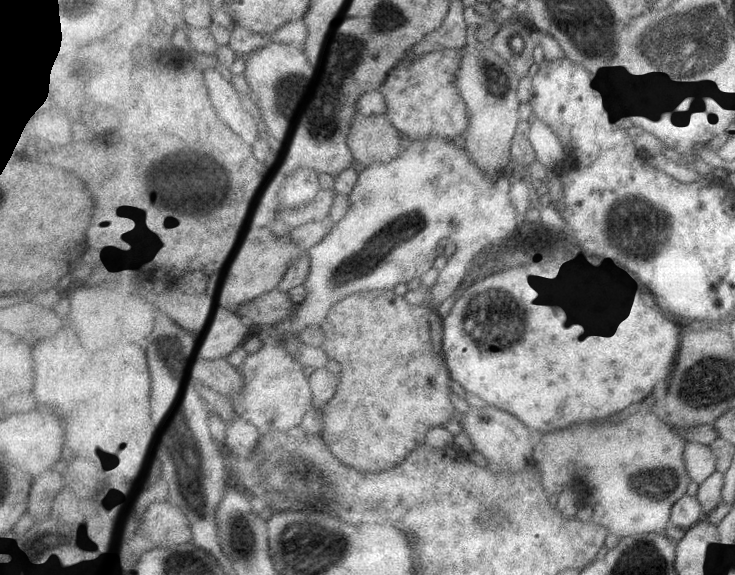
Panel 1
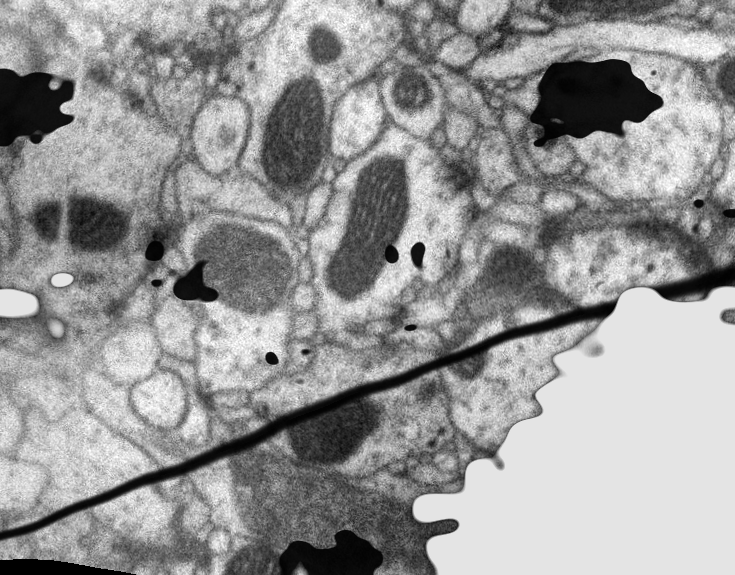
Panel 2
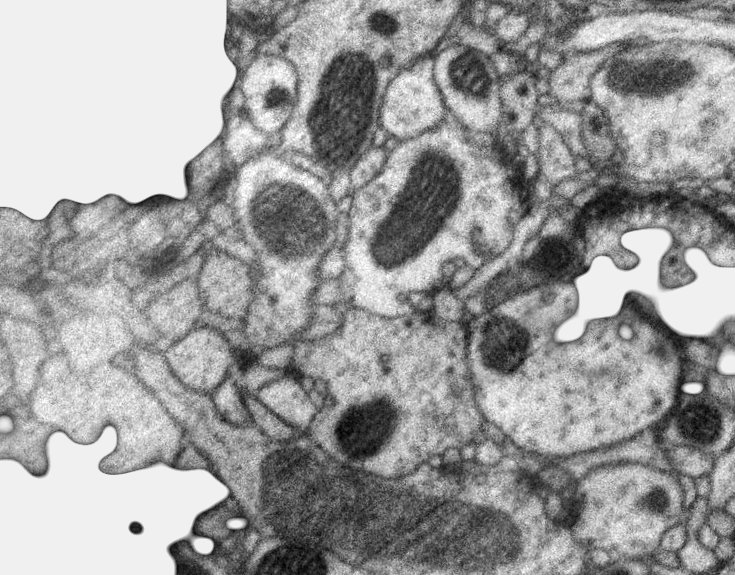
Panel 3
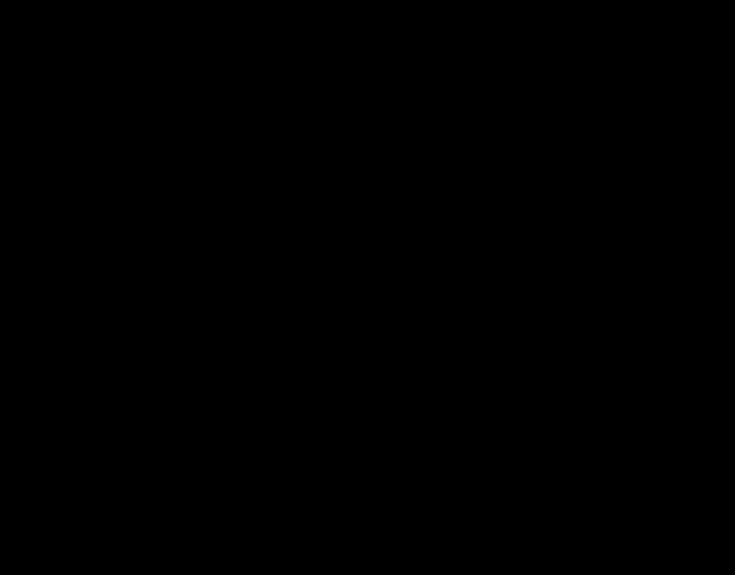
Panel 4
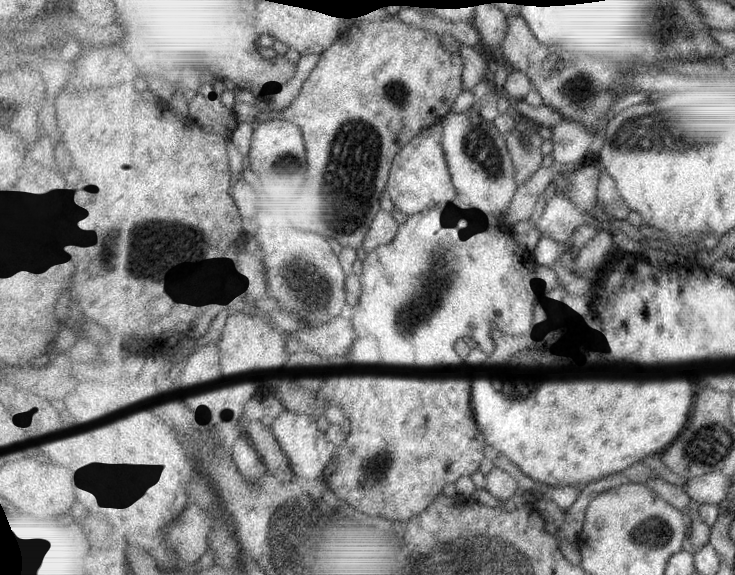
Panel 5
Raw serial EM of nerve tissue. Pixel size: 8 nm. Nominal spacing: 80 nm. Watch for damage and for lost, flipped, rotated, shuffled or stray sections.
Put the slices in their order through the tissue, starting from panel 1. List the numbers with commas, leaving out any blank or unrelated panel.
1, 5, 3, 2

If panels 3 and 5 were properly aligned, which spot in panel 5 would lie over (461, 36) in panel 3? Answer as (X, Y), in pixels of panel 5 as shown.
(465, 97)

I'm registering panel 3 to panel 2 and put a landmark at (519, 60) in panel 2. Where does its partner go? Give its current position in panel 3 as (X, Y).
(566, 42)

